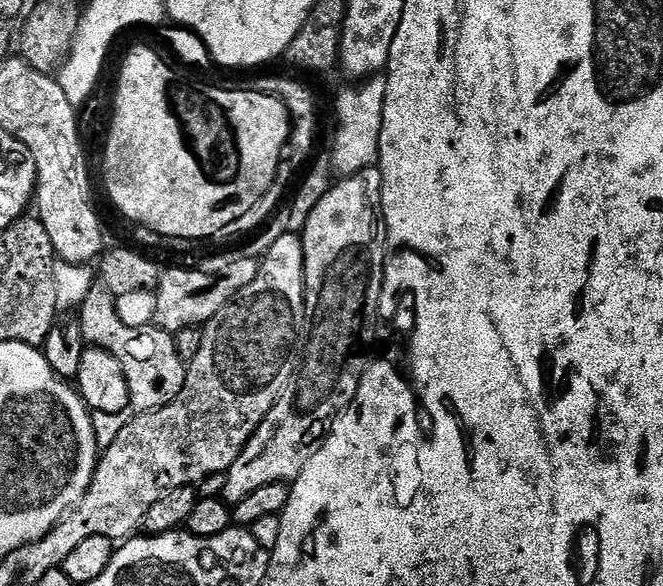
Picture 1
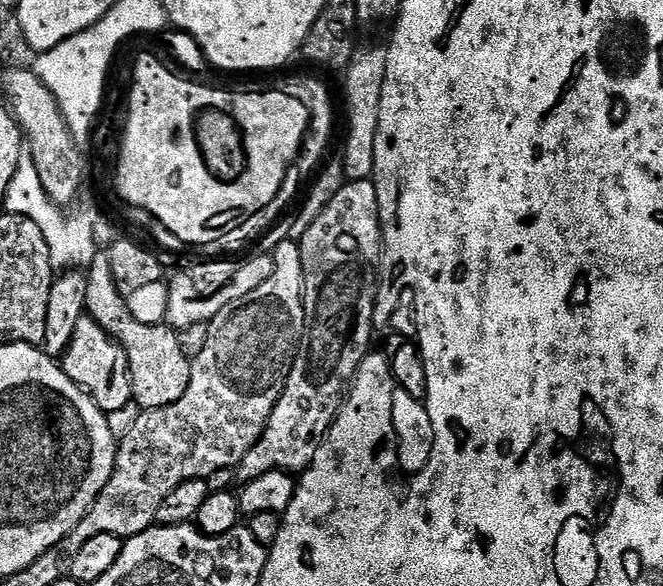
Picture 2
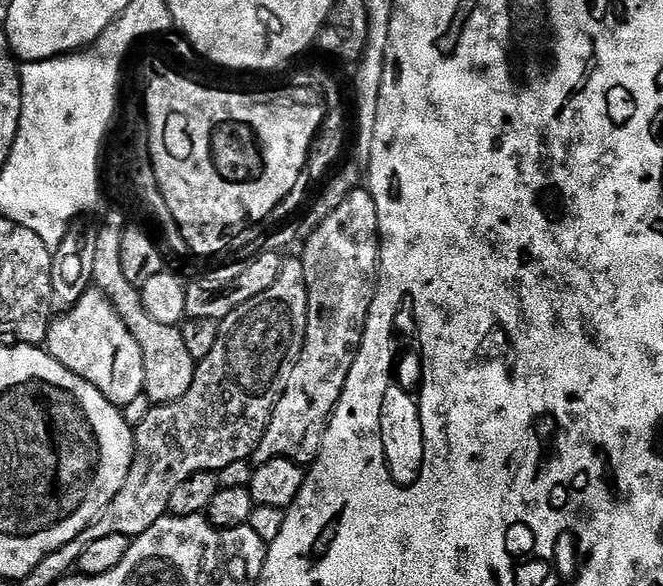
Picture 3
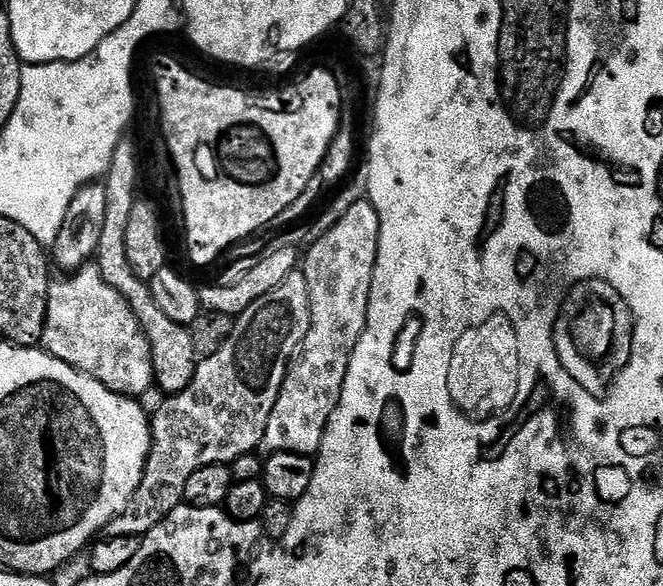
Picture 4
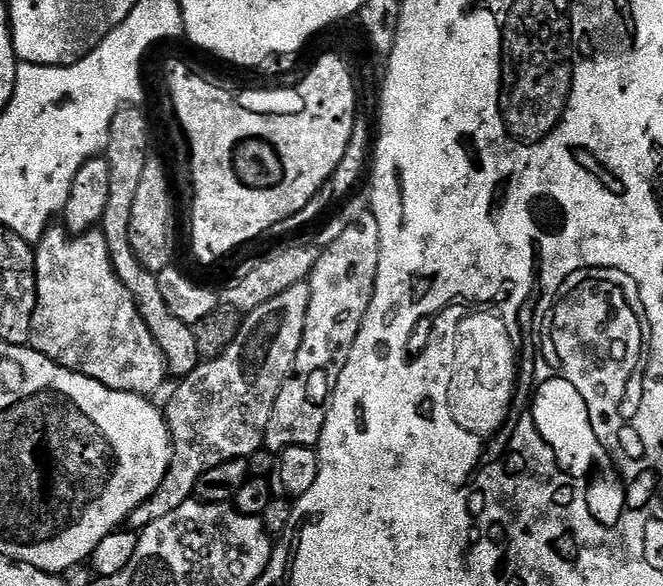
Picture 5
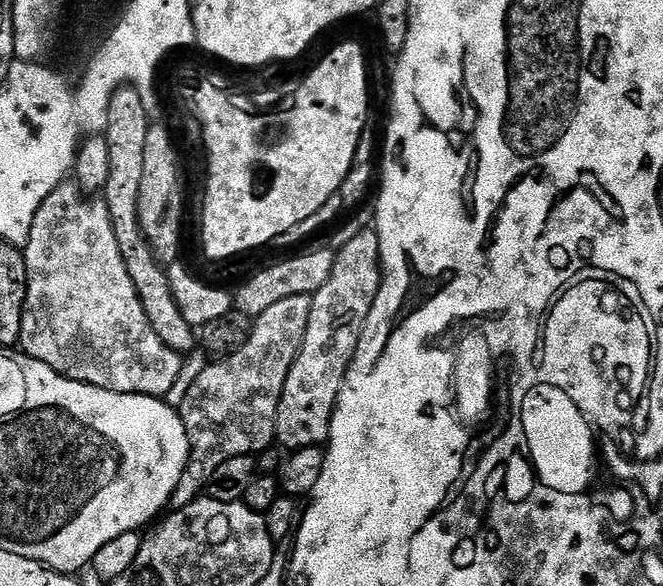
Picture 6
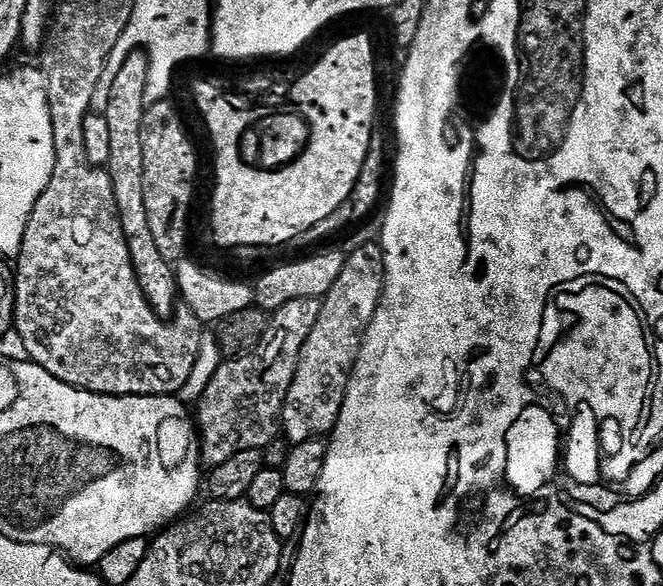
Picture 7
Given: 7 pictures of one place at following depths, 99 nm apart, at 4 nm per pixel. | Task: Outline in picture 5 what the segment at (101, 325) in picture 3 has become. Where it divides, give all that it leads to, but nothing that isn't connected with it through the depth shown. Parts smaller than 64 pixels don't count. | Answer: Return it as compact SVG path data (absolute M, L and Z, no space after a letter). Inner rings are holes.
M52 226L35 245L34 251L36 254L36 305L34 306L34 318L30 322L30 347L35 352L41 352L43 356L50 358L55 364L68 368L71 372L77 372L86 378L94 378L94 382L102 382L102 386L106 386L110 390L133 392L145 398L151 397L152 392L158 390L158 386L162 386L162 382L168 376L168 364L164 361L164 355L158 342L154 342L154 334L150 334L146 322L142 322L142 314L138 314L138 306L134 302L134 298L130 298L130 290L126 290L126 286L122 286L122 282L114 274L103 232L91 230L80 235L72 235L63 226Z

